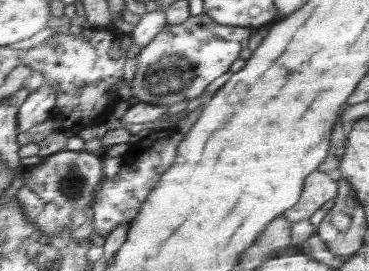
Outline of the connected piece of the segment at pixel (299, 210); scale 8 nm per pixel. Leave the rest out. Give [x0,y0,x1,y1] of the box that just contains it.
[284,170,340,222]

